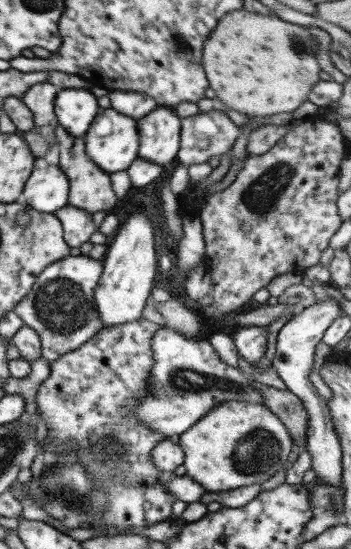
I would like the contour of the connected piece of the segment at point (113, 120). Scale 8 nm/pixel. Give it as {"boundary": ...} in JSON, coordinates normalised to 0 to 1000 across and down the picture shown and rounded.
{"boundary":[[[328,199],[282,200],[242,242],[242,281],[308,319],[353,311],[390,288],[393,240],[385,219],[336,206]]]}

